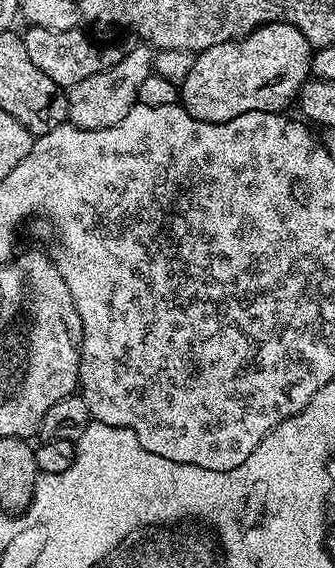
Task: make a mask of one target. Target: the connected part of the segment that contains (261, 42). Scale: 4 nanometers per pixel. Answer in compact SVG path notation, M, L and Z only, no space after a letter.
M287 21L260 25L245 37L218 43L194 56L190 75L178 86L179 104L194 119L226 123L254 111L278 113L297 100L300 88L312 73L314 46L298 27Z

